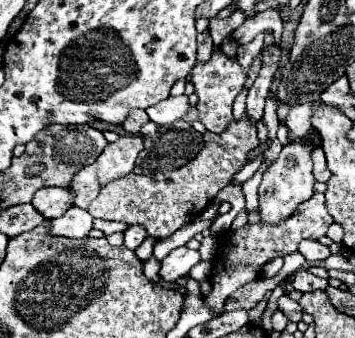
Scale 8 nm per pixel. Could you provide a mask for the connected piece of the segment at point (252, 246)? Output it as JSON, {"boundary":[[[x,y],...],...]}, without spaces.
{"boundary":[[[314,193],[306,203],[302,203],[302,207],[286,223],[278,223],[274,227],[268,227],[264,223],[242,227],[240,231],[236,231],[232,235],[232,243],[236,245],[236,249],[226,249],[226,245],[222,243],[220,251],[216,253],[216,271],[210,275],[212,291],[206,297],[206,303],[220,313],[222,311],[222,303],[236,289],[240,289],[246,283],[254,281],[260,275],[264,263],[268,263],[274,257],[282,257],[286,253],[294,253],[302,239],[320,239],[322,235],[326,235],[330,225],[332,225],[332,217],[330,217],[330,213],[326,209],[326,199],[324,199],[322,193]]]}

